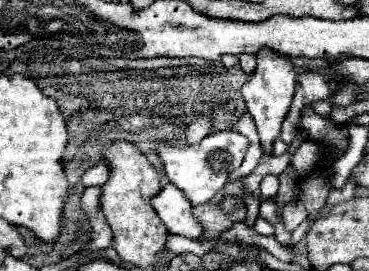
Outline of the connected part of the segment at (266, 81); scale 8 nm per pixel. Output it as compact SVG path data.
M260 49L260 53L256 53L256 69L250 75L250 81L242 87L242 97L246 101L248 113L254 117L264 153L272 151L272 143L280 135L280 125L294 97L294 87L296 87L296 71L290 59L280 57L278 53L272 53L272 49Z

